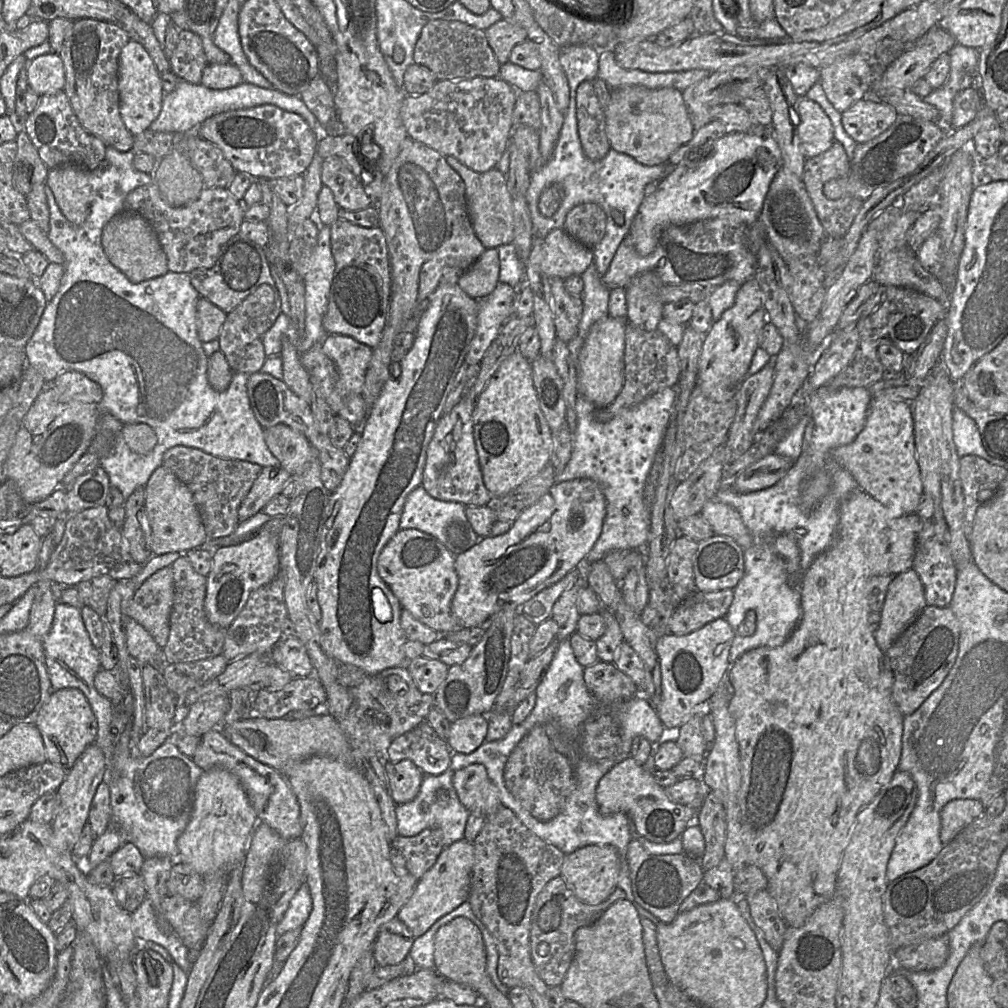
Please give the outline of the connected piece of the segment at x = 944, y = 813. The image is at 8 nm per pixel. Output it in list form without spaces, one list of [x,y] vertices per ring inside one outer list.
[[[954,799],[940,811],[940,840],[943,845],[951,842],[966,826],[985,812],[977,799]]]

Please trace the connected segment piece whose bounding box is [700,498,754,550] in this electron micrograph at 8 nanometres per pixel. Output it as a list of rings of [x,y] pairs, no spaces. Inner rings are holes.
[[[713,498],[703,505],[700,515],[714,534],[733,539],[743,550],[754,543],[754,537],[743,524],[739,513],[730,505]]]

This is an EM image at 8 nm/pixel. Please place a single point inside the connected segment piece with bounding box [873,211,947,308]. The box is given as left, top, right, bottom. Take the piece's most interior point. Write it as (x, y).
(897, 265)

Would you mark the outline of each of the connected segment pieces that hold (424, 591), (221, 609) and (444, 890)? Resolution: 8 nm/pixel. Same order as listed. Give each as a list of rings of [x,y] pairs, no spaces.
[[[417,529],[398,530],[382,549],[377,561],[377,571],[399,600],[402,609],[408,610],[418,621],[439,634],[447,634],[462,628],[451,610],[452,599],[459,582],[455,570],[455,555],[435,537]]]
[[[259,530],[257,533],[240,544],[218,548],[212,552],[212,555],[213,566],[207,576],[204,609],[208,620],[212,624],[227,629],[244,608],[250,594],[279,576],[279,537],[277,538],[275,531]]]
[[[465,838],[454,842],[442,850],[436,863],[418,881],[413,895],[398,913],[398,918],[410,929],[414,938],[426,933],[436,921],[467,901],[470,891],[473,863],[474,847],[473,844]]]

